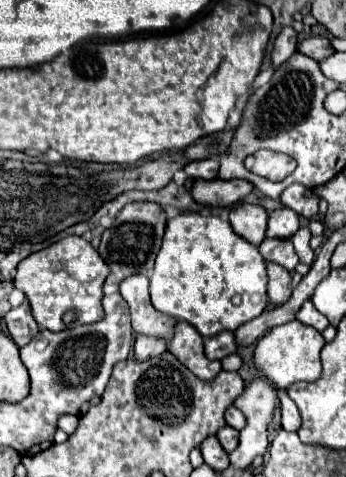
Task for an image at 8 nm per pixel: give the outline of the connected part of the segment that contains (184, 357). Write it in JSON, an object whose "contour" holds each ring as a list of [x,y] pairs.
{"contour":[[[188,322],[176,324],[176,332],[172,342],[168,342],[168,350],[202,380],[212,380],[222,370],[218,360],[208,360],[204,356],[204,340]]]}

